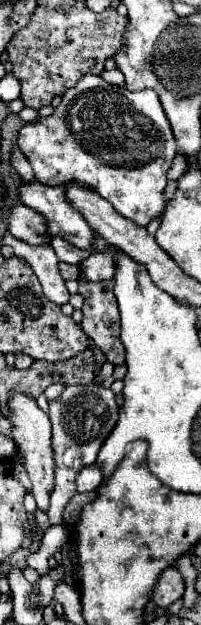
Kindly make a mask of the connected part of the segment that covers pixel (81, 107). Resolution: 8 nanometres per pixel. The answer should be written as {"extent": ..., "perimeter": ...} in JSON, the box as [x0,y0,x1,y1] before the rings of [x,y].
{"extent":[19,76,177,226],"perimeter":[[[83,76],[73,88],[63,94],[61,104],[47,118],[39,118],[35,124],[25,124],[19,132],[19,150],[33,166],[35,178],[45,186],[63,186],[69,182],[83,184],[109,200],[117,212],[135,222],[137,226],[149,226],[153,218],[159,218],[165,210],[165,186],[167,170],[177,156],[177,144],[171,124],[157,100],[157,92],[141,90],[131,92],[125,86],[107,84],[101,76]]]}

